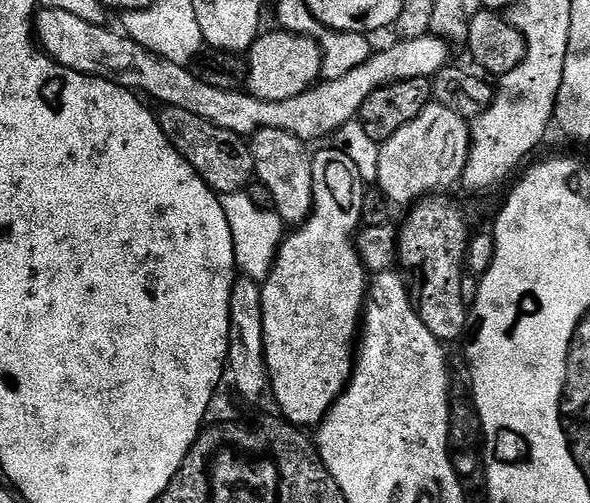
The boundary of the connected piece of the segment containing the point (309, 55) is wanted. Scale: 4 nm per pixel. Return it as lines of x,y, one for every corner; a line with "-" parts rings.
281,29
273,30
265,30
254,46
246,52
246,62
248,64
246,90
248,94
258,97
262,101
290,101
290,97
298,97
303,91
309,91
321,78
323,69
321,44
310,36
296,35
293,32

